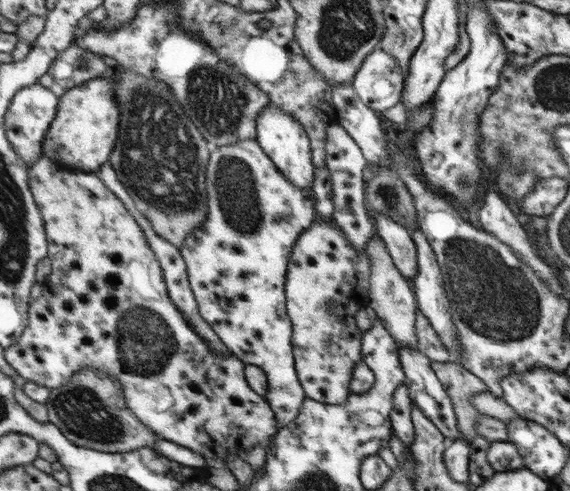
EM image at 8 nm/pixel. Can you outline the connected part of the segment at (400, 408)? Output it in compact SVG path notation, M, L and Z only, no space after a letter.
M406 384L399 386L395 394L395 408L392 409L391 419L394 434L398 440L408 447L416 438L416 431L411 418L411 407L413 404L408 395Z

